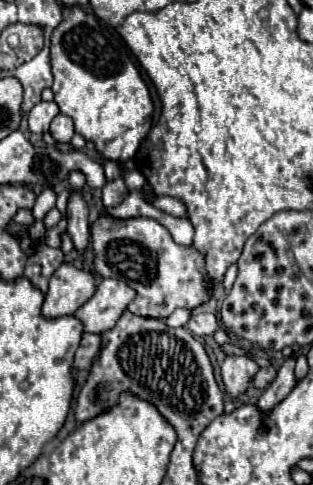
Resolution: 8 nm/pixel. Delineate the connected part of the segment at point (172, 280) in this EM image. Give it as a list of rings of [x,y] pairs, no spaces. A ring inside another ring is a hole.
[[[101,214],[91,224],[93,266],[103,278],[125,280],[137,296],[127,310],[137,316],[165,318],[175,308],[197,308],[211,300],[205,290],[205,260],[193,246],[179,246],[173,242],[167,228],[149,218],[117,220],[109,214]]]

